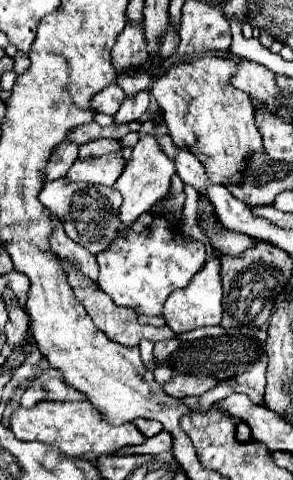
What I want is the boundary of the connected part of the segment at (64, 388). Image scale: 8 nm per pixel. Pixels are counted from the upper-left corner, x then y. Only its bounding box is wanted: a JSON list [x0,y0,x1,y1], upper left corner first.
[25,367,83,407]

